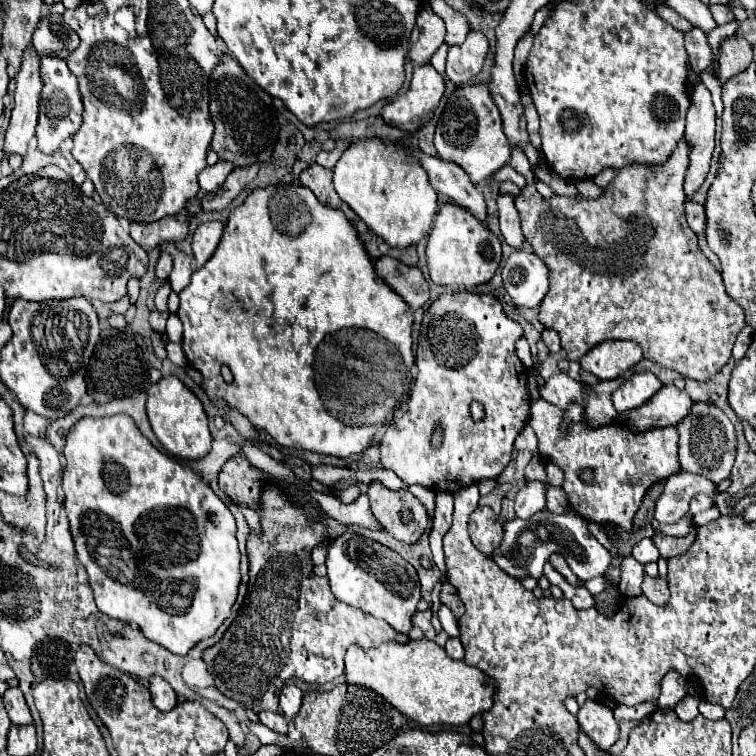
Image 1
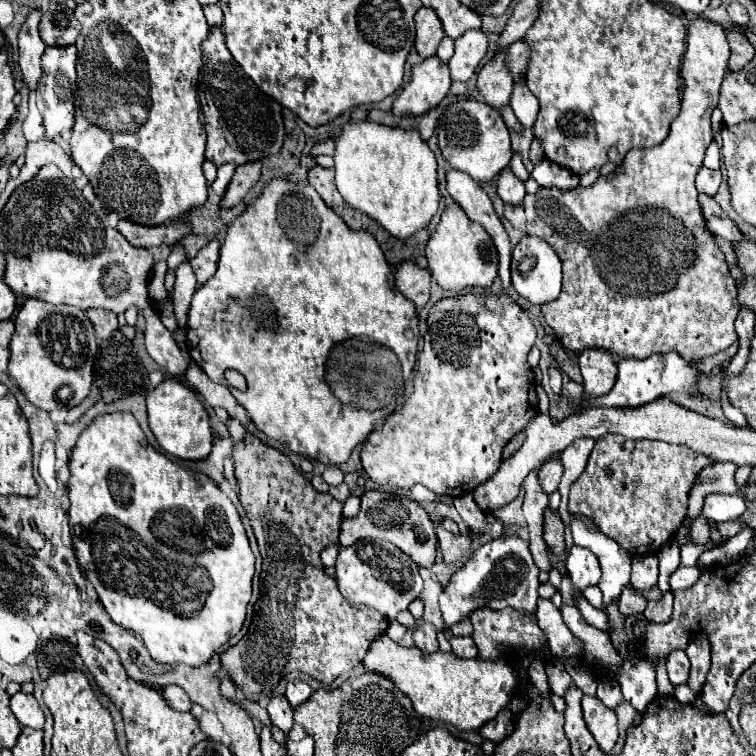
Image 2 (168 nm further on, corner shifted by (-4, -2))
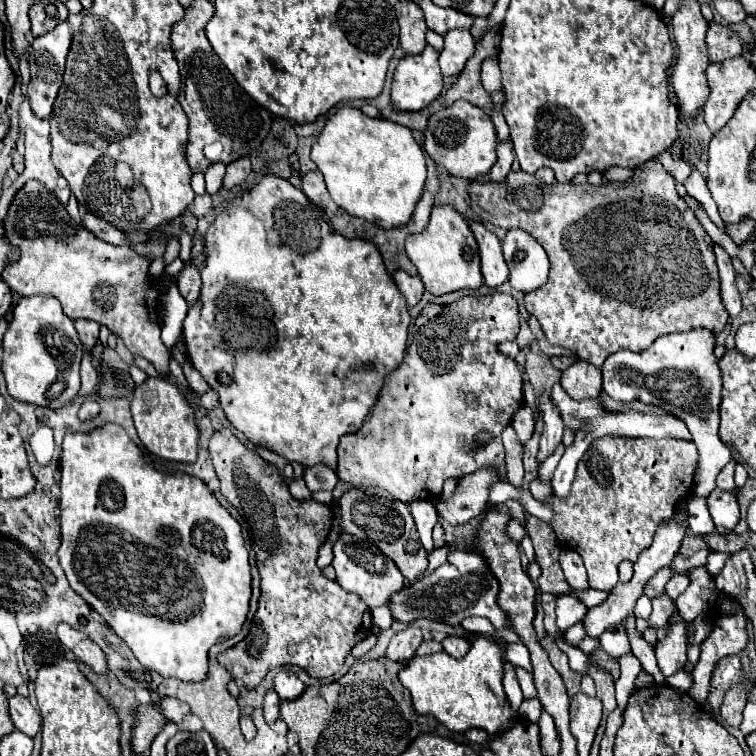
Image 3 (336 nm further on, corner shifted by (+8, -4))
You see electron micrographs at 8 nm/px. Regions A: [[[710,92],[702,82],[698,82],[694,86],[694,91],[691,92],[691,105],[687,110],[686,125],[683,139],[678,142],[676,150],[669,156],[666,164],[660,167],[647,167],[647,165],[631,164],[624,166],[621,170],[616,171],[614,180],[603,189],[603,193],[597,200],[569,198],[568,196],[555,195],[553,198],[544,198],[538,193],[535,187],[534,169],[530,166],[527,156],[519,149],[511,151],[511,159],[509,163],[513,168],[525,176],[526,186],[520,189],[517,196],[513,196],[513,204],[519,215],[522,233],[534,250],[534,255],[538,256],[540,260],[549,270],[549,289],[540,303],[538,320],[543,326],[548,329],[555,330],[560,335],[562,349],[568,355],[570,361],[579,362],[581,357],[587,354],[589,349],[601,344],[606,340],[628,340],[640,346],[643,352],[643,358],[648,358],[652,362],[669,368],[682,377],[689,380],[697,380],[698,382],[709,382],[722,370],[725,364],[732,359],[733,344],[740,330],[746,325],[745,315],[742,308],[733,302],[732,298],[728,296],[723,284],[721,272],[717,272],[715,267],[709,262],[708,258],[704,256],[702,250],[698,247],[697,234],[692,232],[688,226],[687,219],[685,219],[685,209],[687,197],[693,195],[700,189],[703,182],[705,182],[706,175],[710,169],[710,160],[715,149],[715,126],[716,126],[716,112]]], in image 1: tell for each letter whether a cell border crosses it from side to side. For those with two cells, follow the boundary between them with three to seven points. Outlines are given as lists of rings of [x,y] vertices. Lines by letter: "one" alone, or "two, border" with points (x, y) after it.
A: two, border (683, 139), (682, 141), (688, 147), (688, 161), (683, 177), (682, 189), (687, 196)

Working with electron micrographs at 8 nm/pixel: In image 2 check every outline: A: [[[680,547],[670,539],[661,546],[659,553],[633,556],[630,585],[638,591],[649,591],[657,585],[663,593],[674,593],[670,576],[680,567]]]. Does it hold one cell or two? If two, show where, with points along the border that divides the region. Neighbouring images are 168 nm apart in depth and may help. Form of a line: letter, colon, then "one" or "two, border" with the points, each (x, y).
A: two, border (656, 553), (655, 555), (658, 560), (657, 584)

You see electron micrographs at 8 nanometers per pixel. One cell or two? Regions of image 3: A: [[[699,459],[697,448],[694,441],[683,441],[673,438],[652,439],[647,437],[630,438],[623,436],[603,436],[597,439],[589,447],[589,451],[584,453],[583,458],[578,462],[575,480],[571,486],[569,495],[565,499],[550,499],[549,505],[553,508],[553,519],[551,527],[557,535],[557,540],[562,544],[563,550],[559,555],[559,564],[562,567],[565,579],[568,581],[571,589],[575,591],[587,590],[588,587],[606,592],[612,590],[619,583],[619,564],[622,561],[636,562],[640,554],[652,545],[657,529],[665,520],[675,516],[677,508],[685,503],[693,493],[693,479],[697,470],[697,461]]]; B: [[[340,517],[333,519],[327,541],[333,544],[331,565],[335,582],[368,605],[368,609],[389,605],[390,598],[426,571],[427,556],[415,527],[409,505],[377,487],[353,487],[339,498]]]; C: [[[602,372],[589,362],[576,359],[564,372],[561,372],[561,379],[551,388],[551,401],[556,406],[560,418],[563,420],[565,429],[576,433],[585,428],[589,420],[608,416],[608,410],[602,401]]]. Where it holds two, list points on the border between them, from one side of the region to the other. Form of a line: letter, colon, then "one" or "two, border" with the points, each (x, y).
A: two, border (563, 547), (572, 548), (579, 554), (586, 570), (589, 586)
B: two, border (335, 544), (336, 539), (343, 532), (370, 540), (391, 559), (403, 575), (406, 583)
C: two, border (559, 382), (561, 387), (574, 399), (600, 397)

